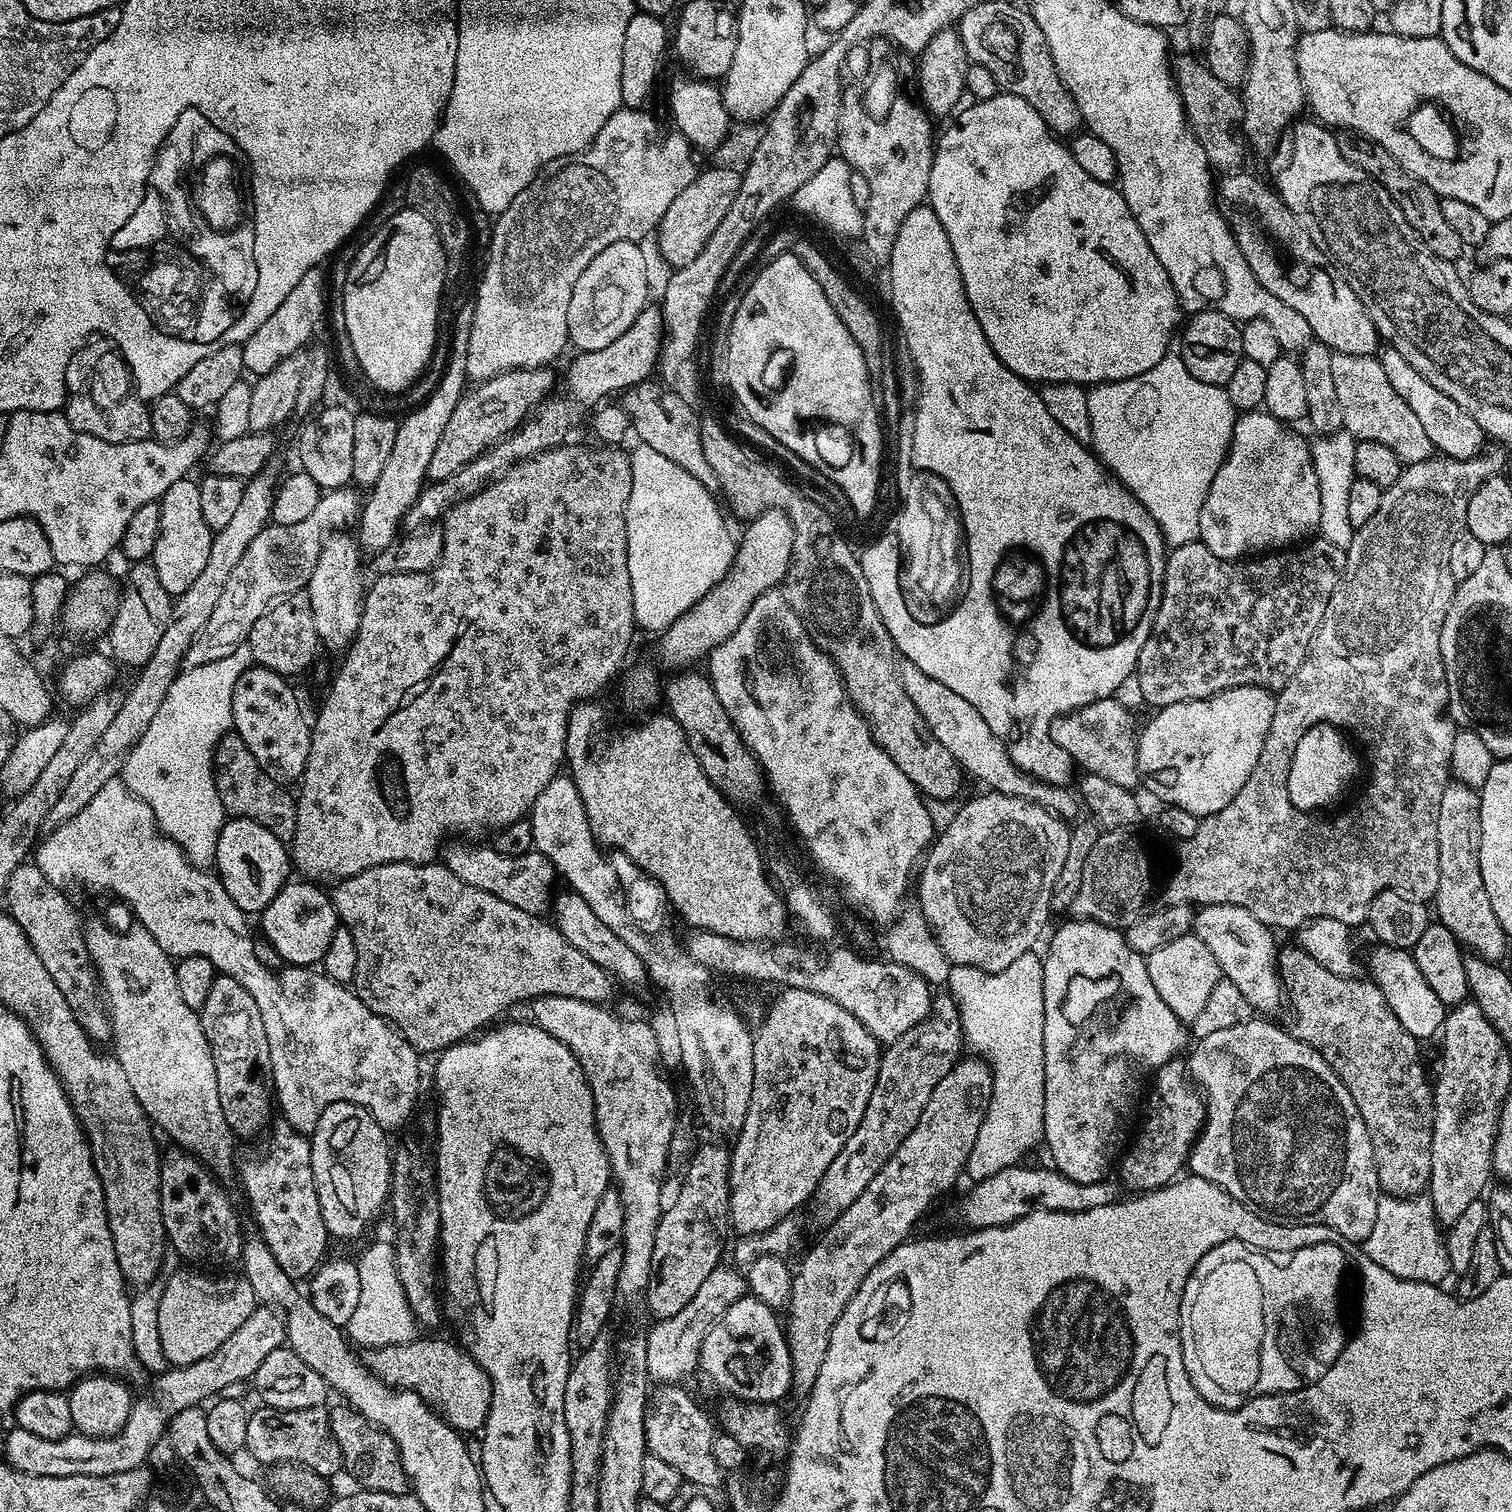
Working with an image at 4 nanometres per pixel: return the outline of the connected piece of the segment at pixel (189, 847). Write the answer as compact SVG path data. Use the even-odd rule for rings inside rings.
M241 650L226 654L224 660L206 662L206 666L201 668L184 668L166 698L162 698L162 706L158 714L154 714L150 726L146 726L146 734L138 738L136 748L130 750L124 763L124 785L152 807L160 831L169 836L197 866L207 865L207 860L209 863L216 859L216 834L225 822L226 813L222 798L216 796L216 779L210 771L210 757L216 753L216 742L224 735L226 726L232 723L232 686L248 667L250 657L247 651Z

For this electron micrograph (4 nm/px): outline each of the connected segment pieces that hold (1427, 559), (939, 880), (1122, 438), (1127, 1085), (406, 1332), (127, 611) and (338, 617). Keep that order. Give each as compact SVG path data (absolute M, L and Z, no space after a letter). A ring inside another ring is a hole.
M1500 446L1489 447L1479 456L1469 460L1456 460L1453 456L1436 454L1430 460L1407 465L1401 471L1398 482L1383 489L1382 503L1378 505L1374 518L1370 518L1366 526L1355 529L1352 533L1352 541L1344 557L1344 572L1340 575L1338 586L1326 606L1326 614L1318 626L1316 637L1308 648L1302 666L1298 666L1294 678L1290 678L1290 682L1286 682L1286 686L1275 693L1274 718L1270 718L1270 730L1266 730L1264 735L1262 754L1258 754L1258 762L1250 778L1246 778L1246 786L1242 786L1242 790L1234 794L1234 802L1230 802L1230 806L1218 810L1212 816L1203 817L1194 838L1179 845L1180 857L1176 860L1176 873L1169 878L1168 885L1164 888L1165 905L1233 904L1242 906L1242 910L1250 910L1250 914L1254 914L1258 922L1273 930L1299 930L1303 924L1314 918L1338 918L1349 926L1363 925L1368 918L1368 903L1378 894L1382 894L1382 890L1394 890L1411 900L1425 902L1435 897L1438 890L1438 805L1442 803L1442 790L1450 783L1450 749L1454 746L1454 738L1458 731L1458 725L1448 714L1448 683L1440 645L1442 626L1446 622L1446 614L1450 610L1458 583L1450 574L1450 545L1454 538L1458 538L1460 532L1465 531L1466 506L1474 490L1482 486L1487 476L1499 476L1505 471L1504 455L1505 449ZM1319 724L1330 724L1343 730L1349 737L1357 736L1364 743L1364 756L1368 759L1368 785L1356 804L1356 812L1340 812L1333 820L1327 820L1324 814L1301 814L1294 802L1290 802L1288 793L1288 775L1294 750L1298 750L1302 734Z
M991 790L981 791L981 796L968 800L960 809L951 813L950 819L943 825L944 833L935 837L934 843L929 847L922 860L922 867L918 872L918 884L920 880L920 902L918 909L925 916L929 929L938 942L938 946L948 956L952 964L962 966L974 966L983 972L1001 972L1010 966L1010 962L1022 958L1022 954L1033 951L1037 946L1036 939L1044 932L1050 917L1050 890L1054 890L1054 881L1066 863L1067 847L1070 846L1070 828L1067 823L1049 808L1038 806L1026 798L1018 798L1010 794L993 792Z
M1169 354L1158 362L1146 374L1138 374L1134 378L1126 378L1118 382L1106 382L1105 384L1094 384L1087 389L1088 397L1086 398L1086 407L1090 409L1090 430L1092 431L1091 447L1098 453L1100 461L1104 467L1142 502L1142 506L1154 518L1154 522L1160 527L1160 532L1164 535L1165 545L1177 548L1183 544L1191 544L1200 535L1200 515L1202 514L1202 502L1206 502L1206 494L1210 490L1210 482L1214 482L1214 474L1222 466L1222 462L1228 456L1228 449L1232 447L1232 431L1236 425L1237 410L1230 402L1227 387L1219 384L1207 384L1194 374L1186 366L1186 362L1178 354Z
M1068 918L1068 921L1057 930L1048 944L1048 953L1043 953L1044 961L1044 1037L1042 1038L1042 1058L1044 1059L1044 1138L1048 1144L1048 1152L1052 1155L1051 1163L1057 1172L1066 1178L1083 1184L1099 1184L1105 1179L1108 1167L1121 1155L1124 1135L1128 1132L1128 1123L1132 1120L1132 1111L1136 1108L1136 1099L1145 1091L1146 1085L1153 1079L1157 1070L1166 1062L1177 1059L1181 1055L1184 1043L1190 1040L1185 1021L1180 1020L1162 1002L1158 990L1154 990L1154 982L1150 982L1148 962L1143 955L1135 952L1127 942L1125 933L1118 928L1111 928L1093 920Z
M380 1240L372 1244L356 1260L358 1266L359 1297L358 1306L350 1322L346 1326L346 1335L353 1345L368 1350L377 1343L376 1328L396 1328L397 1337L405 1341L415 1340L418 1336L418 1325L410 1310L410 1302L406 1302L406 1290L402 1290L402 1282L398 1282L396 1269L396 1250L391 1243Z
M137 560L131 565L128 577L122 580L120 605L114 614L114 622L106 633L106 639L112 649L110 655L117 665L125 664L128 668L139 670L146 662L150 662L150 654L158 647L162 634L166 630L166 622L170 622L174 597L162 590L162 582L158 582L158 570L148 560Z
M333 531L325 539L318 554L318 562L308 579L306 591L310 598L310 610L314 610L314 630L323 647L344 650L356 636L362 607L359 555L361 556L361 553L357 541L347 531Z

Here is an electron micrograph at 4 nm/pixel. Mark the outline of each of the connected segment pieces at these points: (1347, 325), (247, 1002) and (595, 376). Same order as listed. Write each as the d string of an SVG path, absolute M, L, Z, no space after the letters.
M1232 170L1221 175L1224 177L1221 180L1219 177L1215 193L1220 212L1234 234L1250 270L1254 270L1254 278L1258 278L1258 282L1262 282L1262 286L1266 286L1266 290L1274 294L1274 298L1282 298L1286 306L1298 310L1298 314L1302 314L1302 318L1310 322L1313 337L1332 352L1359 356L1373 355L1381 347L1382 337L1376 330L1371 314L1358 298L1358 294L1350 290L1346 278L1330 262L1330 258L1326 258L1326 254L1318 250L1318 246L1314 246L1310 234L1306 234L1306 230L1284 204L1284 199L1280 197L1275 187L1269 181L1267 184L1266 181L1259 180L1258 177L1244 171Z
M220 974L198 1011L214 1058L214 1078L218 1078L218 1102L222 1102L222 1114L226 1114L226 1122L241 1141L252 1140L274 1120L270 1042L266 1042L266 1026L262 1026L258 1002L250 998L250 990L246 990L242 982Z
M645 306L638 314L638 318L634 318L630 330L614 338L610 346L602 346L602 350L589 352L577 351L576 357L569 362L564 376L562 372L562 379L554 391L532 409L532 415L520 425L519 429L505 436L483 456L458 470L458 474L425 486L412 509L406 514L404 524L413 529L421 527L425 522L439 521L458 498L473 496L493 478L507 472L519 460L530 458L545 448L555 448L558 443L556 432L564 432L567 428L574 427L584 415L587 417L603 401L600 400L603 396L608 396L611 392L620 394L636 387L637 384L645 383L651 377L648 375L654 372L660 363L660 348L666 335L663 311L659 307L652 307Z

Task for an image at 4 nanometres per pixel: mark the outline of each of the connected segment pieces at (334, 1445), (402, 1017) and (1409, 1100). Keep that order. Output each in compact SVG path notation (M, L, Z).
M324 1406L306 1410L253 1407L246 1422L244 1448L260 1464L299 1464L325 1478L332 1478L342 1468L338 1442L331 1433L329 1409Z
M433 862L430 864L379 864L373 868L366 869L362 874L354 874L350 878L339 881L335 885L336 889L331 889L330 895L332 897L332 904L336 907L336 914L339 923L343 927L350 930L350 934L354 938L354 946L358 950L358 970L356 971L356 979L354 981L354 991L358 998L362 998L362 1002L366 1006L370 1006L370 1010L374 1014L378 1014L382 1019L387 1020L389 1024L393 1024L398 1031L400 1031L406 1038L406 1042L410 1042L410 1046L417 1054L425 1054L424 1052L433 1052L433 1054L439 1054L444 1051L445 1048L451 1048L453 1044L459 1044L460 1041L475 1037L481 1030L487 1029L495 1016L500 1016L507 1010L511 1004L520 1004L531 1001L538 996L565 996L566 998L578 998L582 1002L590 1002L591 1004L603 1005L604 1000L608 1000L612 996L612 987L614 987L614 981L609 976L606 970L602 970L602 966L598 966L598 962L594 962L591 958L586 958L586 954L582 954L582 950L577 950L575 946L570 946L570 942L563 937L555 923L544 921L544 918L530 914L526 910L518 910L518 906L510 906L510 902L502 902L502 898L494 898L494 894L486 894L486 890L478 890L478 886L470 886L470 882L462 882L462 878L458 878L449 868L444 867L443 863Z
M1299 946L1281 947L1278 952L1278 967L1287 1003L1292 1003L1293 1036L1300 1037L1301 1045L1313 1048L1323 1063L1350 1090L1350 1098L1360 1111L1359 1123L1366 1126L1370 1134L1370 1146L1374 1150L1374 1166L1378 1170L1381 1193L1389 1196L1418 1196L1430 1182L1430 1146L1432 1145L1432 1123L1434 1122L1433 1085L1424 1077L1420 1065L1421 1045L1394 1018L1394 1010L1386 1002L1382 990L1368 978L1353 978L1330 974L1326 966L1318 966L1306 950Z

